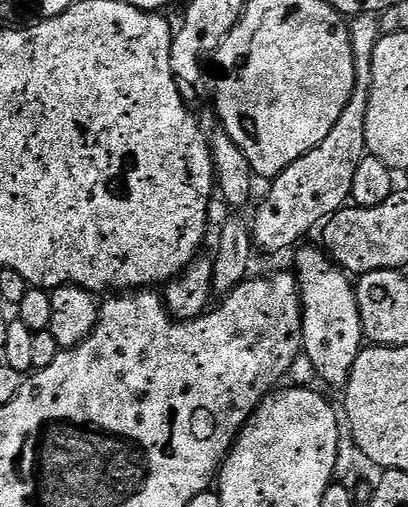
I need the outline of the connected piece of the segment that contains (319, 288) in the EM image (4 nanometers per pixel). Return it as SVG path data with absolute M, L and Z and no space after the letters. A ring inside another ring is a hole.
M317 244L305 245L297 250L298 269L296 268L302 295L304 356L312 361L317 376L322 381L324 379L330 385L342 387L350 377L352 363L356 363L364 348L358 291L351 274L347 273L325 248Z

